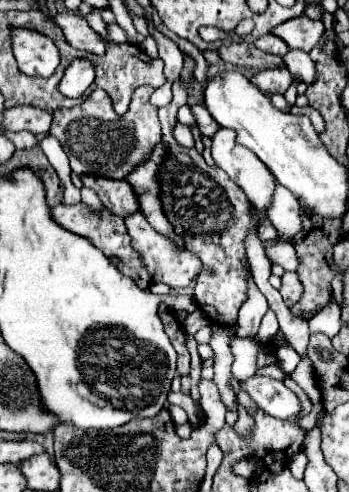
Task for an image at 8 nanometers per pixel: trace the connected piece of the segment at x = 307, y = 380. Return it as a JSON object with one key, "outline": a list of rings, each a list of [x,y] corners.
{"outline":[[[300,357],[300,363],[298,363],[298,367],[292,371],[290,377],[308,393],[308,397],[310,397],[312,403],[320,401],[322,395],[320,395],[320,391],[318,391],[316,385],[314,385],[314,367],[312,367],[312,361],[310,361],[310,359]]]}

